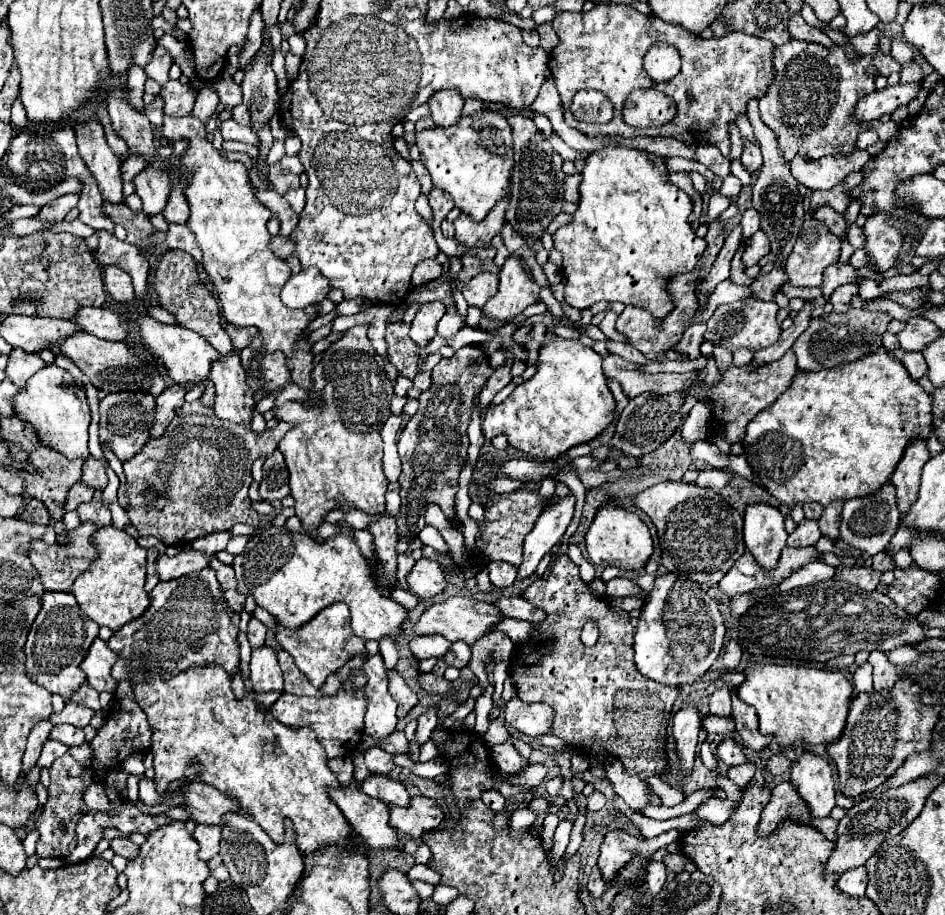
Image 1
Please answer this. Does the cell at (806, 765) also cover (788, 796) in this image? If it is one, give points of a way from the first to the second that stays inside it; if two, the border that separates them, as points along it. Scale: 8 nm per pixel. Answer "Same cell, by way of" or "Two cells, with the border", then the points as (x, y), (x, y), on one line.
Two cells, with the border (790, 780), (803, 797), (803, 800), (809, 805), (812, 817)

